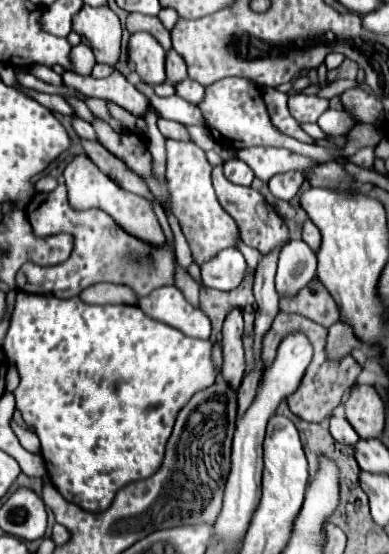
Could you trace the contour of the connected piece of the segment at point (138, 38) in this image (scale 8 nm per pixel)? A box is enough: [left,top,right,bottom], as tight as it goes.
[128,33,166,85]

